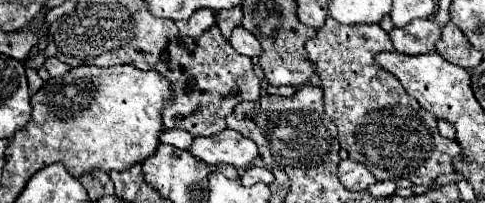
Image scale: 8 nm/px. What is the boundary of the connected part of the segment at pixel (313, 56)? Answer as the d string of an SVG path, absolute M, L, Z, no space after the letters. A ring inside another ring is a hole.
M332 17L326 19L324 27L316 29L316 35L306 43L308 59L314 65L324 91L324 107L326 115L338 127L340 147L348 151L348 157L368 167L368 171L378 179L408 179L414 185L428 185L442 173L452 173L452 159L460 157L460 145L456 141L444 139L438 133L436 117L420 107L416 99L412 99L402 83L382 67L374 65L374 57L380 51L394 51L394 45L388 33L380 25L340 25Z

